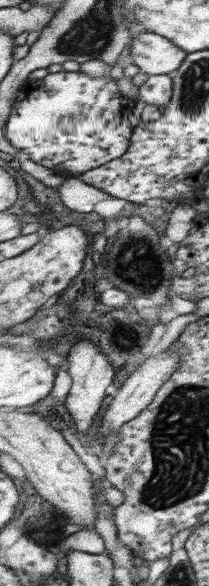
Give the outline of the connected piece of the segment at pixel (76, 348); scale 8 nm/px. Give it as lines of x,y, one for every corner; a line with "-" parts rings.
89,339
77,341
69,350
68,360
69,369
67,371
72,378
72,385
66,398
66,408
75,420
77,432
87,432
93,426
95,416
103,406
107,388
113,384
115,369
113,363
109,362
109,358
97,346
93,346
93,342

